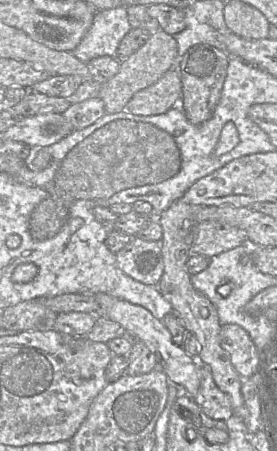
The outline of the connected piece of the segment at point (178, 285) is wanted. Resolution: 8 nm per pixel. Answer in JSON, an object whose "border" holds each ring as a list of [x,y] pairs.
{"border":[[[179,198],[156,218],[163,231],[161,252],[164,265],[158,289],[172,305],[173,312],[181,319],[186,330],[196,336],[199,344],[198,362],[210,367],[217,387],[230,399],[233,415],[240,417],[246,426],[248,424],[249,411],[241,392],[243,378],[236,372],[229,354],[221,346],[220,331],[222,325],[215,306],[204,294],[194,288],[191,282],[192,276],[186,267],[186,263],[192,255],[191,247],[195,237],[195,228],[198,225],[195,220],[196,208],[200,207],[194,207]]]}

